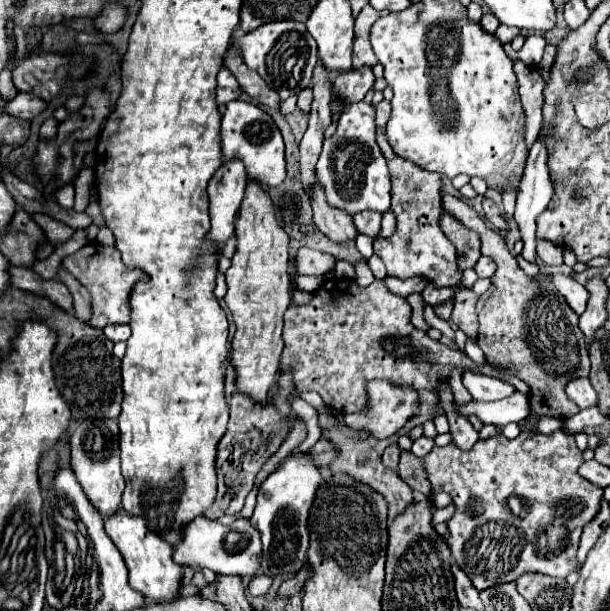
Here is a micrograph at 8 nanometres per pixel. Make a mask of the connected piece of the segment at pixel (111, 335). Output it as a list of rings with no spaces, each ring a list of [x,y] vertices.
[[[125,324],[125,326],[105,326],[103,328],[105,336],[111,340],[111,342],[119,342],[119,340],[127,340],[131,336],[131,328]]]

